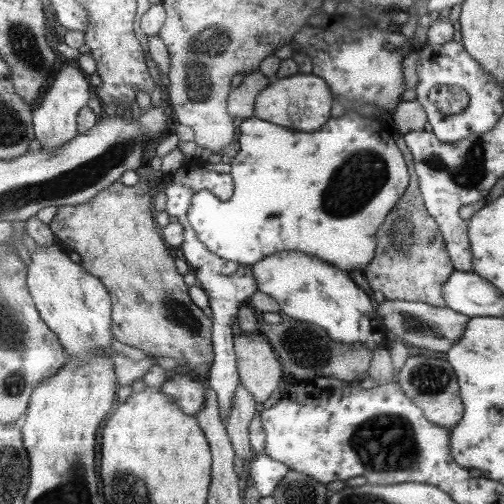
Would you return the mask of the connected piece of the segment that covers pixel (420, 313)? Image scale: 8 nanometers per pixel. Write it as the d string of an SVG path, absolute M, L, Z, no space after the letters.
M385 300L376 304L378 314L386 324L387 331L396 335L397 341L418 349L448 352L462 338L467 330L469 317L450 308L431 306L430 303Z

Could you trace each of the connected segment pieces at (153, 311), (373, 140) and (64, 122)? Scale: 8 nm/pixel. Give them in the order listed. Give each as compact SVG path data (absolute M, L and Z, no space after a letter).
M141 180L129 187L124 181L118 181L88 203L61 206L51 227L60 243L69 251L78 252L82 256L82 266L102 279L111 290L115 307L113 332L121 344L143 350L148 357L184 358L187 363L184 372L192 370L197 375L208 372L210 364L215 363L213 334L210 334L213 332L212 320L192 303L182 274L178 274L172 264L174 258L170 256L152 216L152 192L148 182Z
M356 112L332 118L324 130L310 134L292 132L255 116L243 120L240 130L239 152L229 160L235 193L226 202L210 190L200 190L189 201L188 222L206 249L222 259L251 267L274 253L296 250L316 255L340 270L364 270L376 256L380 225L408 188L405 156L396 148L392 130Z
M62 61L41 105L35 110L37 138L46 151L58 151L80 135L80 111L88 107L92 95L96 95L90 76L84 73L77 61Z

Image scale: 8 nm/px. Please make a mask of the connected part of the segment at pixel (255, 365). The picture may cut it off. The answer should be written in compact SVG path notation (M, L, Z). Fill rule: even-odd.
M260 331L252 335L235 338L235 353L238 358L239 382L254 397L255 402L263 402L282 382L282 366L278 362L275 349Z

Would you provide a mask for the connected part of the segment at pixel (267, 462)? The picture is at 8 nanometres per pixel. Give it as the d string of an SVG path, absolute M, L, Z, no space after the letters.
M265 452L256 454L256 459L249 466L249 476L256 490L260 490L262 497L271 496L276 488L279 488L280 481L288 476L290 466L272 460Z

